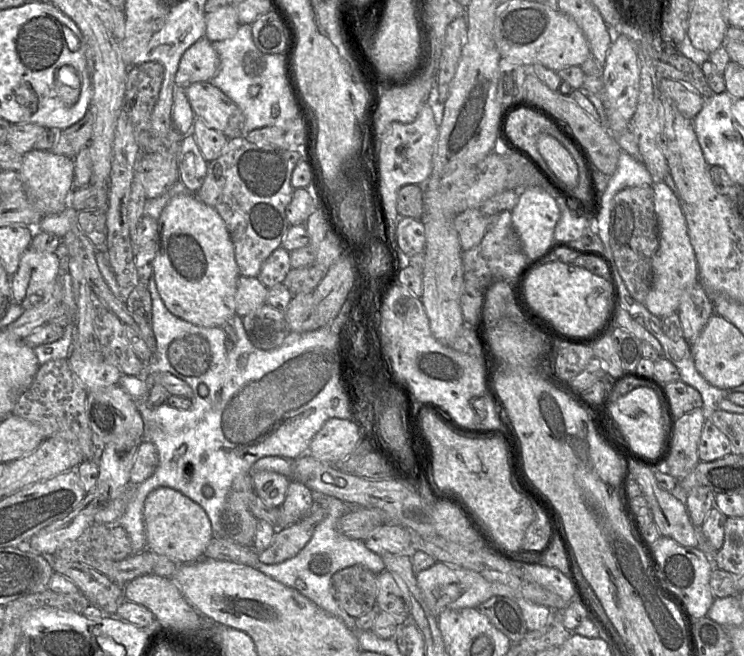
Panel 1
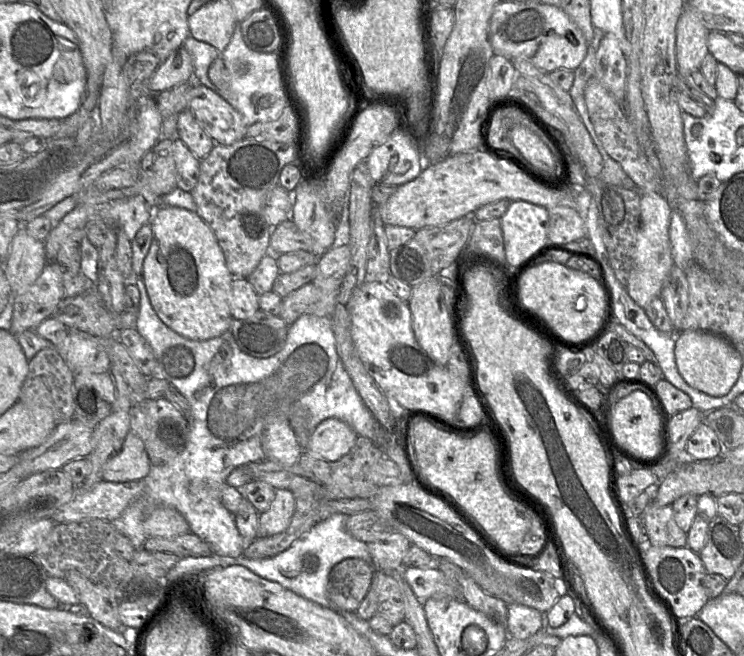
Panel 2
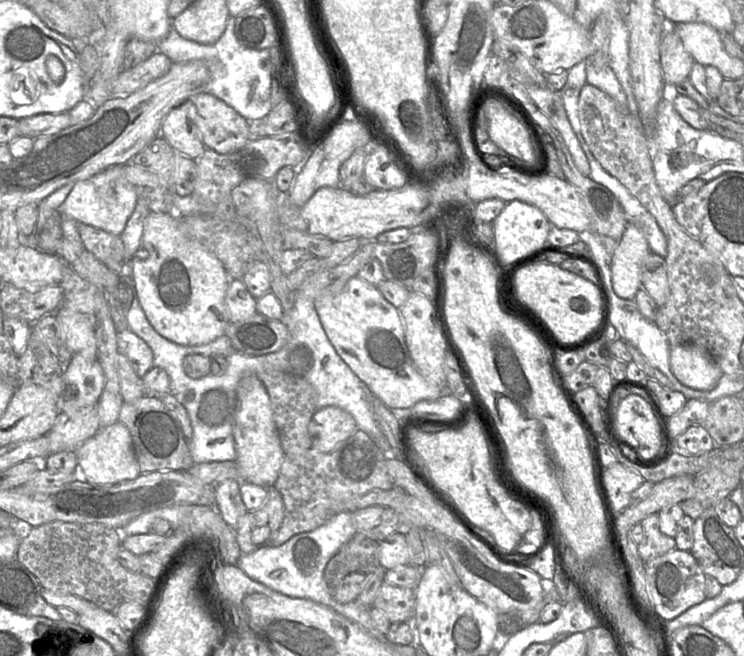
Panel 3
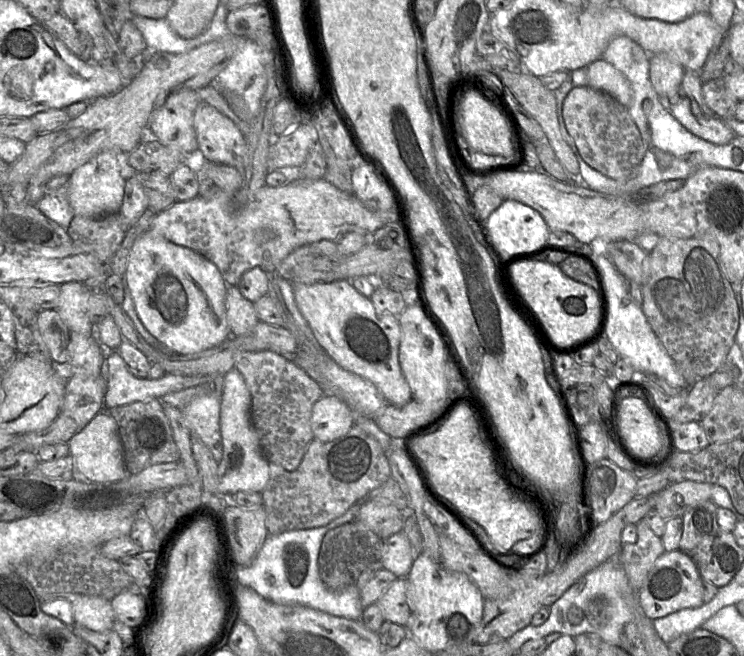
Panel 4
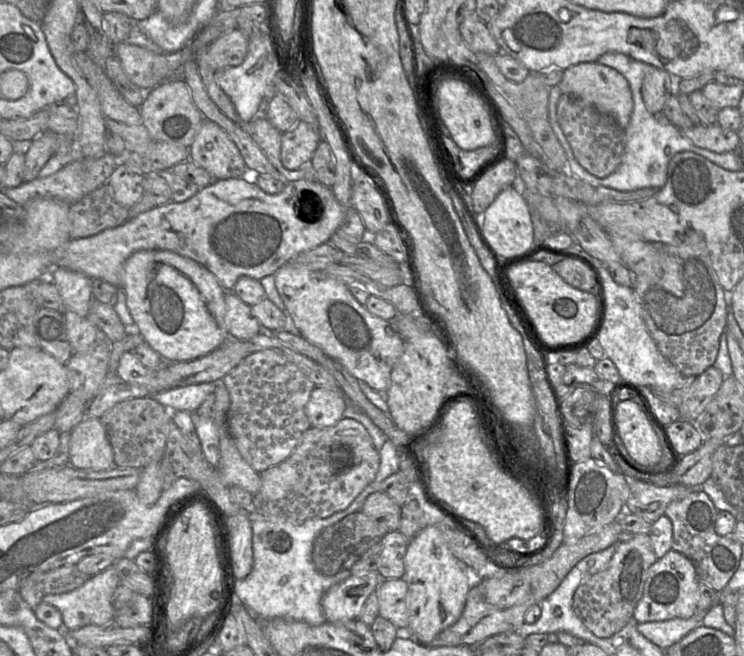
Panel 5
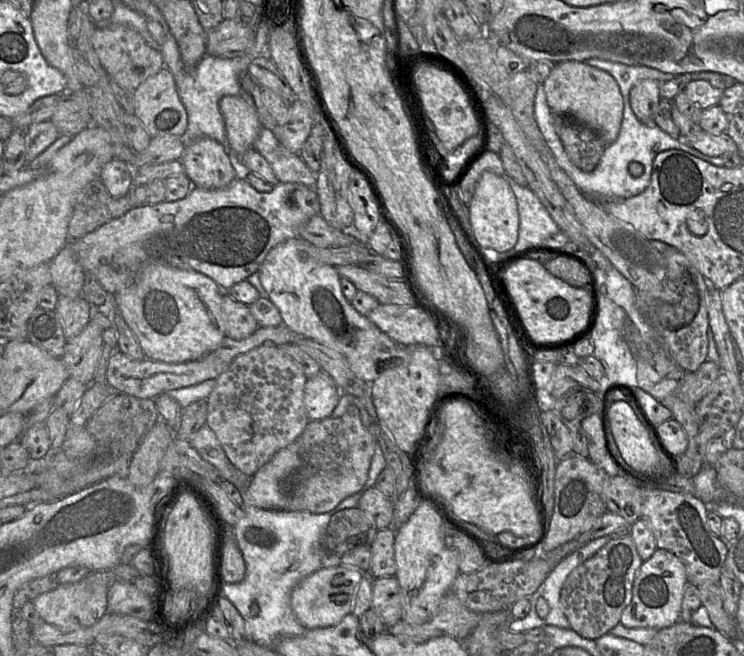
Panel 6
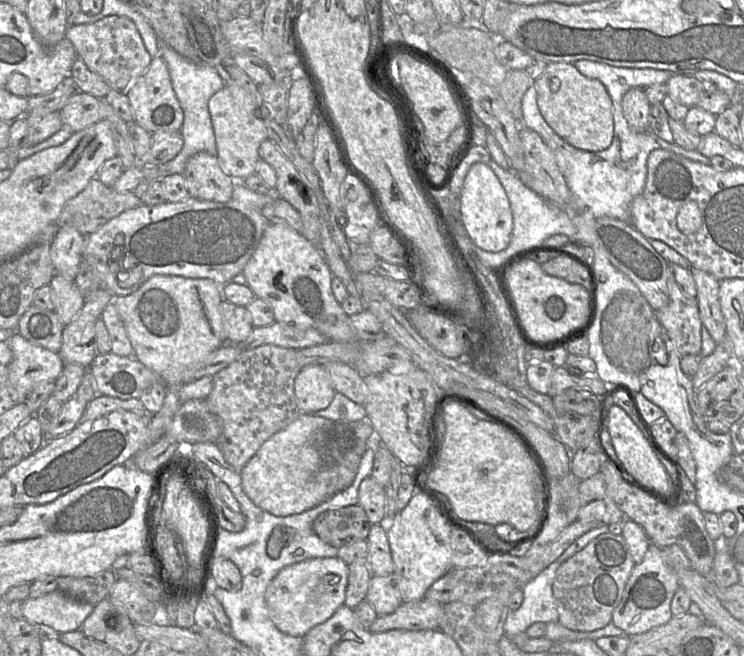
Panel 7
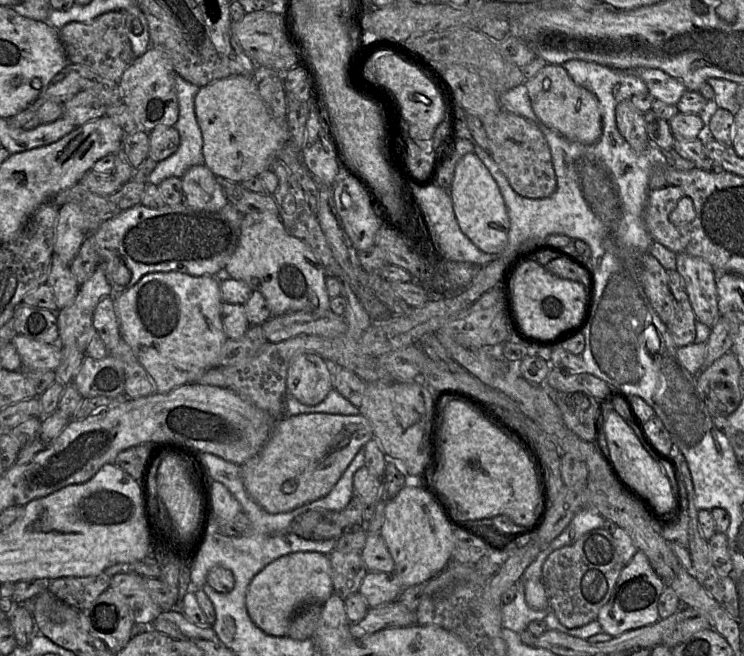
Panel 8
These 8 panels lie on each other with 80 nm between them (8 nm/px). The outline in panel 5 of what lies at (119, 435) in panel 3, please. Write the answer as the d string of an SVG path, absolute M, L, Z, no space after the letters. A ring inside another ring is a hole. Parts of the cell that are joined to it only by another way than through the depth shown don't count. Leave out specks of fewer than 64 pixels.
M85 418L69 434L71 466L91 471L115 467L113 448L100 418Z

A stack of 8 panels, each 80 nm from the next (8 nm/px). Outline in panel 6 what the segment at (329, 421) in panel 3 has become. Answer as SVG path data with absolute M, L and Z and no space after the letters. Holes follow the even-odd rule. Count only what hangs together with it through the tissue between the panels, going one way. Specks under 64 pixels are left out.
M324 371L308 378L304 388L304 406L309 421L331 416L342 391Z

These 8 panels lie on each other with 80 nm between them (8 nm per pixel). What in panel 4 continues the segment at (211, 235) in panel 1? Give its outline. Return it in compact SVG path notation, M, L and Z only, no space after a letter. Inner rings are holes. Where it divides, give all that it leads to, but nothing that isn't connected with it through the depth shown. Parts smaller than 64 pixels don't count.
M147 229L134 241L123 278L137 314L146 329L169 351L193 355L218 347L230 338L227 321L227 284L218 267L200 253L174 244Z

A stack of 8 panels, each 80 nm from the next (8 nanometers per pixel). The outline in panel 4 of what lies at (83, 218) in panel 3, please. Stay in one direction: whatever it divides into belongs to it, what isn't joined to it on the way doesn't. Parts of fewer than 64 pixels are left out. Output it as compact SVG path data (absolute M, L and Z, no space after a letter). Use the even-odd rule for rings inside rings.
M103 150L78 167L68 178L68 199L74 214L97 217L119 213L125 183L136 171L117 150Z

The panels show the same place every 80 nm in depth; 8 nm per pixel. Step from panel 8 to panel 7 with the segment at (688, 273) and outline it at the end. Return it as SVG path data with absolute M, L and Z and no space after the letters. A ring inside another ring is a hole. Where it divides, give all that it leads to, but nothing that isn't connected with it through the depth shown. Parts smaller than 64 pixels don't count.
M690 268L697 289L697 304L702 324L716 344L726 336L726 326L719 298L720 282L711 274Z

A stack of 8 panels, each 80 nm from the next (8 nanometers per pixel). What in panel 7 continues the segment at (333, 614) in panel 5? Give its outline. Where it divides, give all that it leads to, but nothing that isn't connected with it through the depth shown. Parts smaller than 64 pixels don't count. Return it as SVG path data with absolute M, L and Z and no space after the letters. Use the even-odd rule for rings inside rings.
M337 555L306 559L281 569L265 591L269 615L276 627L290 636L304 637L313 627L328 620L345 604L348 566Z

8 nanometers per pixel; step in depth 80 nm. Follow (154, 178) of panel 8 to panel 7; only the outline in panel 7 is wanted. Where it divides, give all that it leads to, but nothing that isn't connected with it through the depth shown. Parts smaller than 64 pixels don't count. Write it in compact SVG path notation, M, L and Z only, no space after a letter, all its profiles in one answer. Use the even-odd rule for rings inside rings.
M160 39L159 49L169 69L174 91L184 113L184 121L180 130L183 147L174 159L162 165L164 176L167 176L182 174L189 158L199 152L216 154L215 134L208 104L210 98L226 85L226 81L217 68L185 59Z

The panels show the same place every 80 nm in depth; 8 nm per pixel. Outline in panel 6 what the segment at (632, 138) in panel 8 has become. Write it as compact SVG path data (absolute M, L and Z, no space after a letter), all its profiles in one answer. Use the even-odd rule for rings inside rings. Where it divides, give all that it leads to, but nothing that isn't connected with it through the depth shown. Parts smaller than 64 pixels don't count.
M642 80L630 91L629 104L637 119L646 124L653 123L653 116L660 100L661 83L655 80Z

